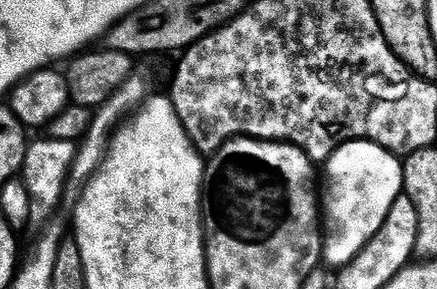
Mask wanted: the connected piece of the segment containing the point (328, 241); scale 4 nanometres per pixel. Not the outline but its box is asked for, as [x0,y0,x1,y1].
[322,140,405,270]

